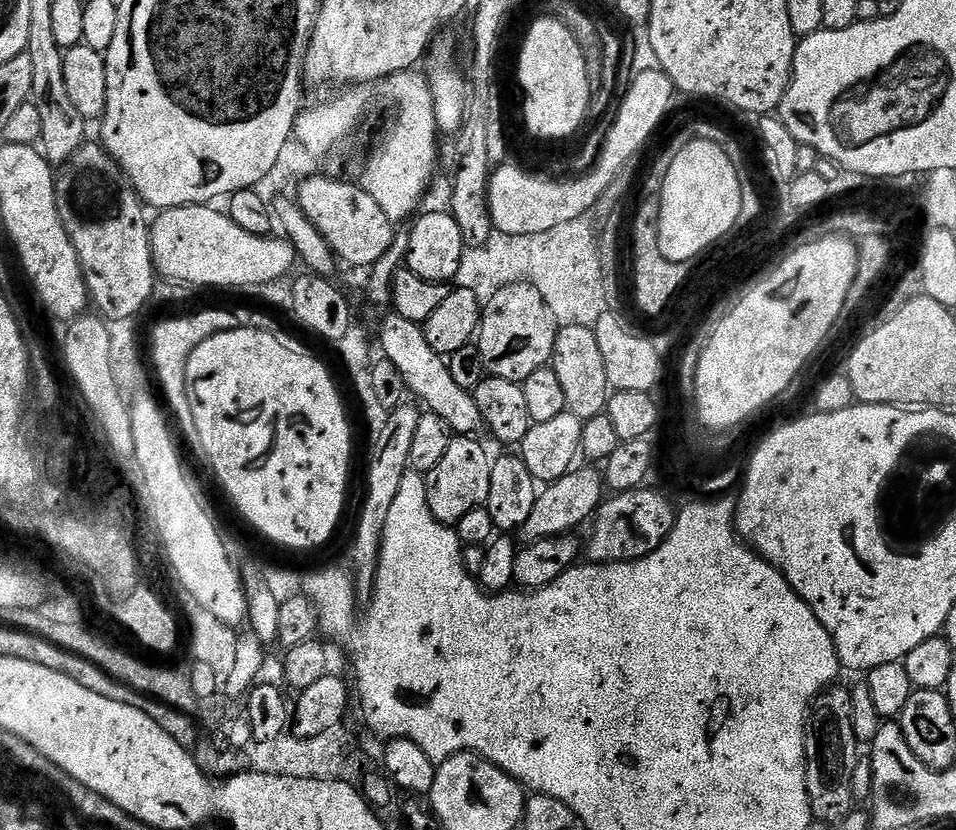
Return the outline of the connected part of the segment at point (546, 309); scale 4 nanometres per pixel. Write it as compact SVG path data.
M518 283L501 289L488 304L483 305L480 313L480 331L474 341L480 352L480 362L484 366L485 373L519 384L526 378L530 378L534 370L549 367L557 327L550 306L546 306L546 298L542 298L542 294L535 289L535 286L529 283Z

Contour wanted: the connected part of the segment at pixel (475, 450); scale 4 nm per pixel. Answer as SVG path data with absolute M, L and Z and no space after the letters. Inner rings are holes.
M468 434L453 435L442 462L426 473L426 502L438 522L454 526L465 514L470 514L470 510L487 505L492 462L493 457L488 456L476 438Z

